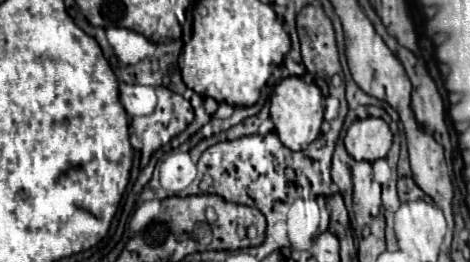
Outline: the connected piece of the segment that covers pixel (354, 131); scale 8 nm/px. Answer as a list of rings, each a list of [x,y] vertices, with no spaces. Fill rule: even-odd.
[[[376,117],[358,119],[350,125],[344,137],[344,147],[356,161],[376,161],[386,157],[392,145],[392,133],[386,121]]]

